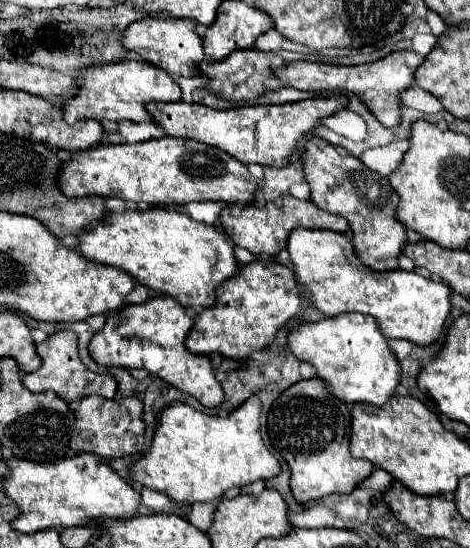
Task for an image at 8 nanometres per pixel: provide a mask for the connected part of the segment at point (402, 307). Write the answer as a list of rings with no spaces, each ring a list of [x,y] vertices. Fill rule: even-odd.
[[[298,228],[288,236],[288,252],[298,282],[312,292],[316,308],[326,316],[338,316],[344,312],[370,314],[378,320],[386,338],[402,338],[422,346],[428,346],[442,336],[444,322],[452,310],[452,290],[442,280],[424,278],[418,272],[406,270],[376,272],[360,262],[354,244],[340,232]]]

